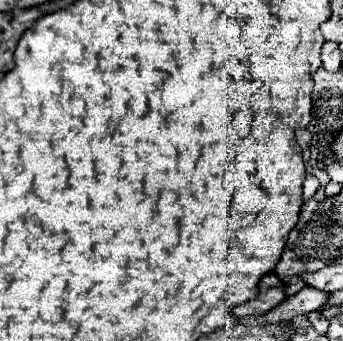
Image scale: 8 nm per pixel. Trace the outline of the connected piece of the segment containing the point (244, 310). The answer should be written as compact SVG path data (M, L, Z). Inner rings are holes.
M268 273L268 275L264 275L260 279L260 295L258 295L258 299L252 299L252 301L248 301L244 305L238 305L236 311L234 311L234 317L244 319L244 317L266 315L274 307L282 305L286 299L288 299L288 295L286 295L284 283L274 273Z

